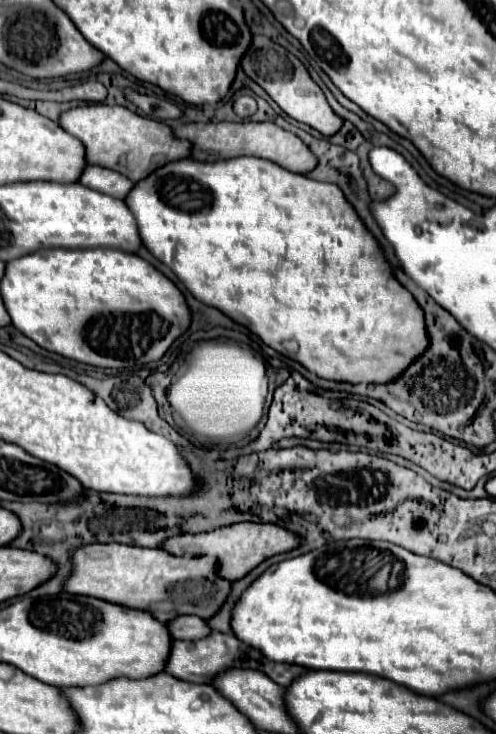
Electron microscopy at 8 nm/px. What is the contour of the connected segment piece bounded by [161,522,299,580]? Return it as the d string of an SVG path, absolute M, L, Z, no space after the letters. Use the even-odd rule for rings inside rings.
M239 522L239 524L231 524L231 526L223 526L217 530L209 530L209 532L199 532L199 534L179 534L173 538L167 538L161 548L171 552L171 554L195 554L195 556L213 556L217 558L217 574L219 578L225 580L237 580L241 576L245 576L251 568L255 568L257 564L261 564L263 560L281 554L281 552L289 552L295 546L299 546L299 538L295 538L295 534L283 530L281 526L275 524L257 524L257 522Z

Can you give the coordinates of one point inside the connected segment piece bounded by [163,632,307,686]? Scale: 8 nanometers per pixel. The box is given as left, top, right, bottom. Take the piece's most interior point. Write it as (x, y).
(195, 660)

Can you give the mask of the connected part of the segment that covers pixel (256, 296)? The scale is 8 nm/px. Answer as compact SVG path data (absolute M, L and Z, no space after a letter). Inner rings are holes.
M239 156L229 160L217 160L217 162L199 162L193 158L181 158L175 162L169 162L157 170L153 170L147 178L139 180L123 198L127 208L137 220L139 236L143 240L143 246L165 266L169 266L175 276L185 284L185 288L203 304L219 308L225 316L235 320L237 324L247 326L253 334L257 334L265 344L275 348L277 352L287 356L287 344L295 342L297 352L293 354L293 360L301 362L309 372L337 382L387 382L387 378L395 378L423 346L427 346L427 332L423 322L423 310L419 310L419 304L411 298L411 294L395 280L391 274L391 266L387 264L379 244L375 238L367 232L359 216L355 214L353 206L345 200L343 192L335 184L317 182L303 174L295 174L289 170L283 170L281 166L275 166L275 162L267 162L263 158L253 156Z

